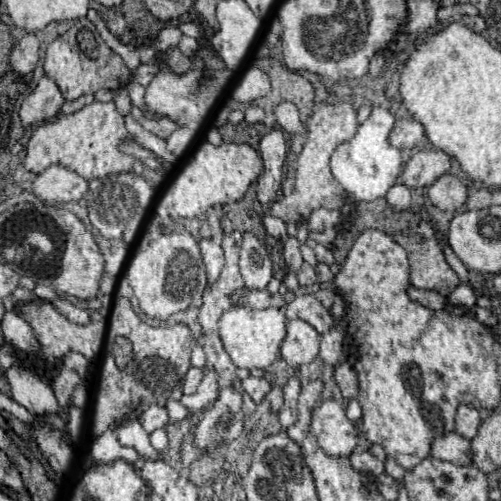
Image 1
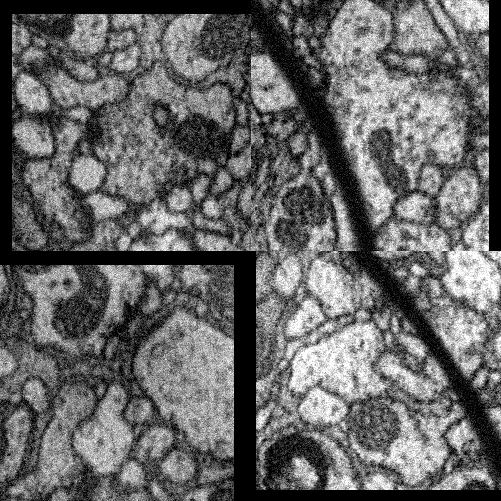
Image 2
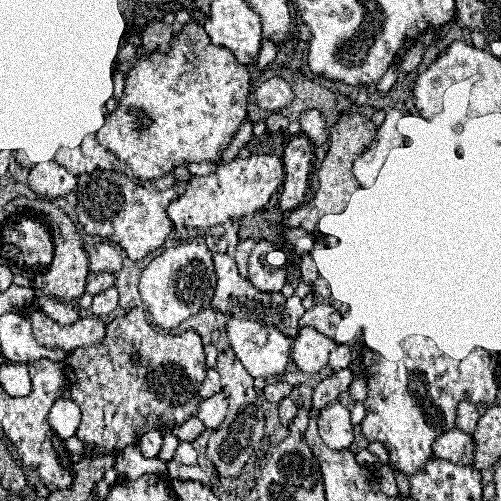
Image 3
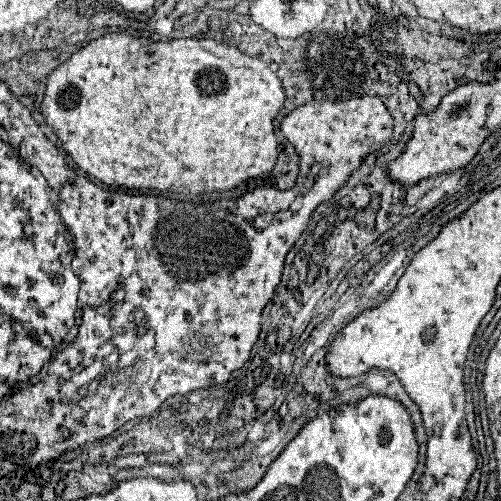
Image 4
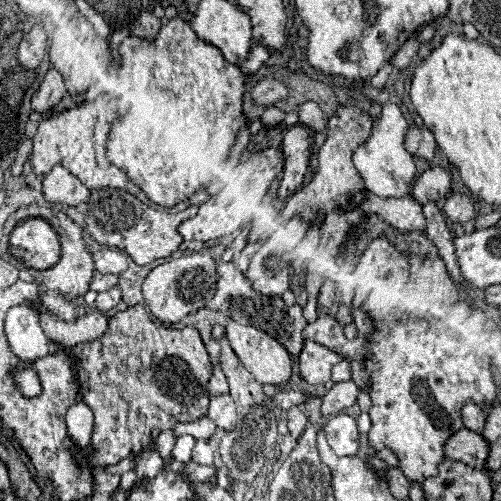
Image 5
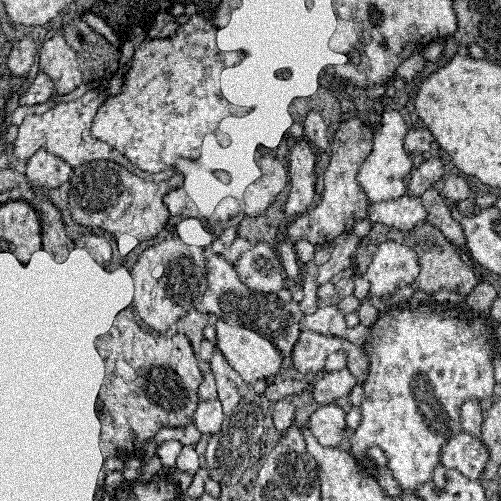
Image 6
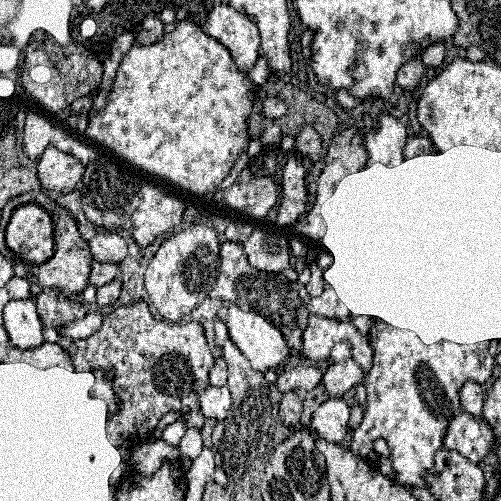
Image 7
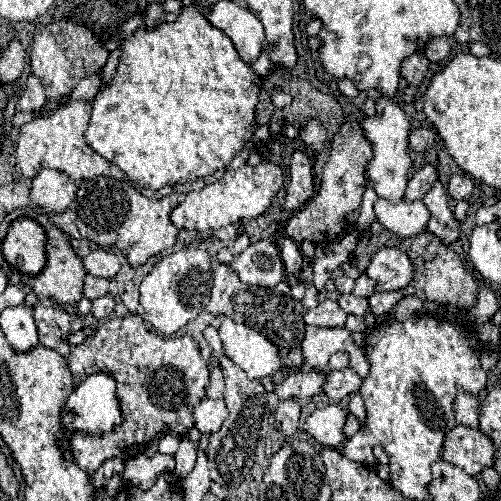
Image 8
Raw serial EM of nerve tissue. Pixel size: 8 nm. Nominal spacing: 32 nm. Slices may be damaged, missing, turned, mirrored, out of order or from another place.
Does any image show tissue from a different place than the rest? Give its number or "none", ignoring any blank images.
4

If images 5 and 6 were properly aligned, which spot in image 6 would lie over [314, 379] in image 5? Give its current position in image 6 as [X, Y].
[305, 369]

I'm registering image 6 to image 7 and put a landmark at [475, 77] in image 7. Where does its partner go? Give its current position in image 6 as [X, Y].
[476, 76]

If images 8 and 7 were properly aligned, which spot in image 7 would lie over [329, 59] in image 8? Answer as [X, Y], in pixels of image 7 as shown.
[325, 68]

